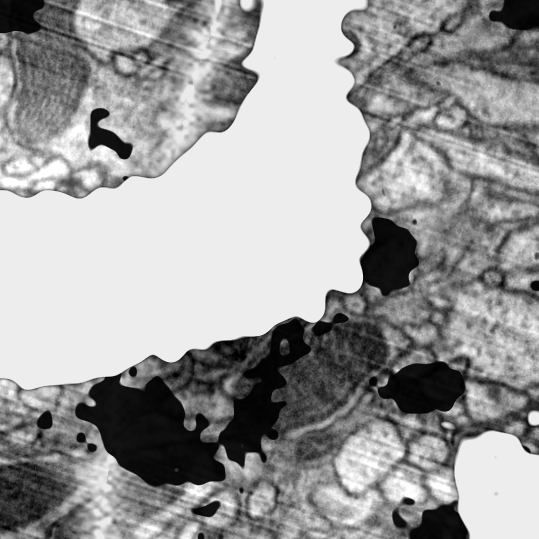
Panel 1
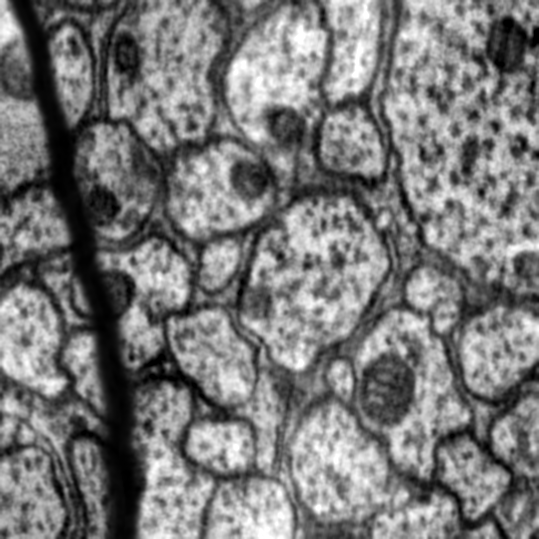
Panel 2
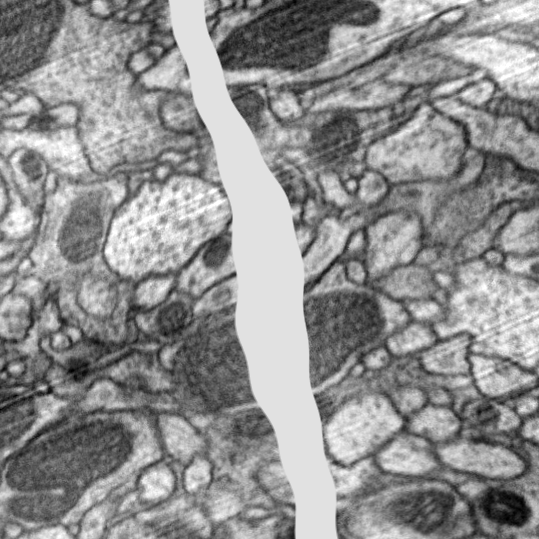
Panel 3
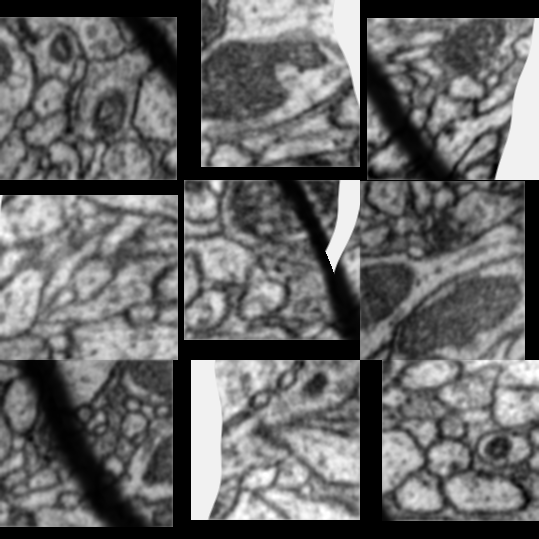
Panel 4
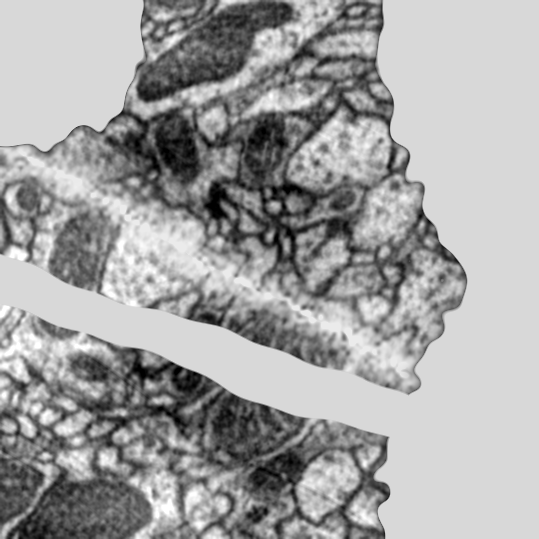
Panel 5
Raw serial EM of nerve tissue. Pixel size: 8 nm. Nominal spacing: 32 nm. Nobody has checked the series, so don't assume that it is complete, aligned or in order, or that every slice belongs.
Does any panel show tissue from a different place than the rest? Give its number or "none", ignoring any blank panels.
2

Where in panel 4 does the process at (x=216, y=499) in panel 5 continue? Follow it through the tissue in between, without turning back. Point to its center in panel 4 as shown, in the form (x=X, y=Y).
(x=222, y=261)

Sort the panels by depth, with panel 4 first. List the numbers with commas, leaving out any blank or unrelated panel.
4, 1, 3, 5

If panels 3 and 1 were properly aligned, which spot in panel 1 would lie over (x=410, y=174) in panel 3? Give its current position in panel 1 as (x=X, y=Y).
(x=399, y=203)

